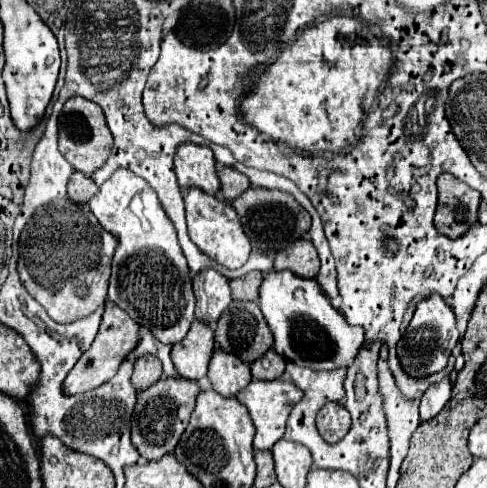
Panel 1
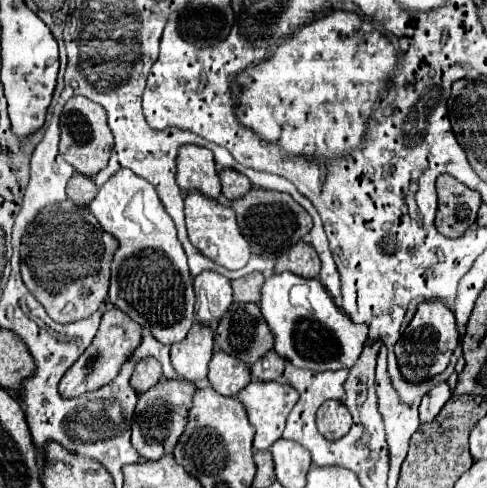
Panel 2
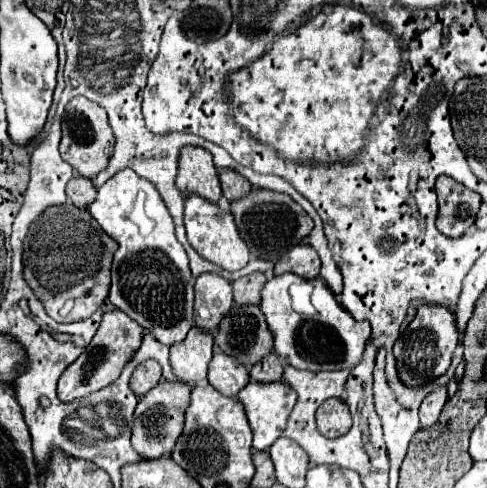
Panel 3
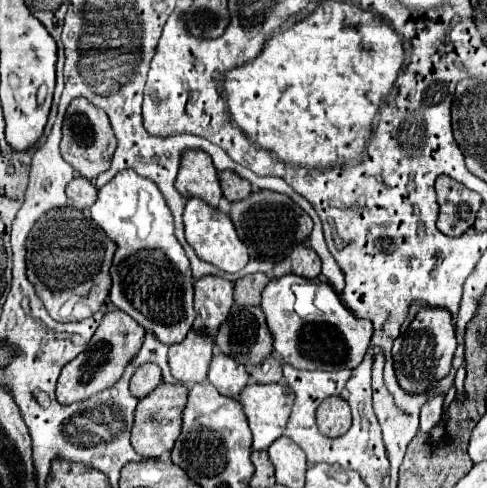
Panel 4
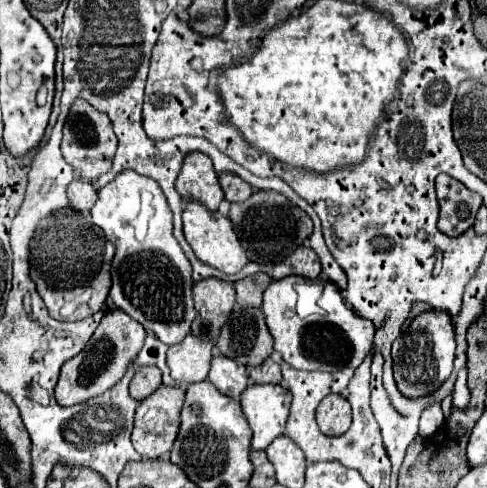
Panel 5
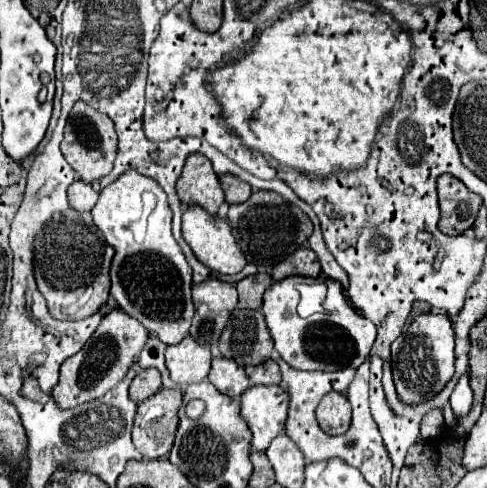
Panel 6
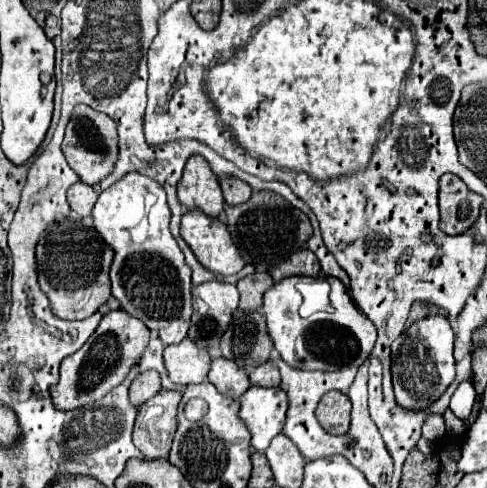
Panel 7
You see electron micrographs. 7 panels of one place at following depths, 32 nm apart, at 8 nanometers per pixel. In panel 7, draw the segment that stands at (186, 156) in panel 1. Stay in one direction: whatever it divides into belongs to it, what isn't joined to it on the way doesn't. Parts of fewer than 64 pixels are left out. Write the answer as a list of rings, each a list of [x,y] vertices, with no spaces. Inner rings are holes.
[[[190,156],[184,174],[178,182],[178,200],[188,210],[198,208],[208,216],[216,218],[224,206],[224,196],[216,174],[202,156]]]

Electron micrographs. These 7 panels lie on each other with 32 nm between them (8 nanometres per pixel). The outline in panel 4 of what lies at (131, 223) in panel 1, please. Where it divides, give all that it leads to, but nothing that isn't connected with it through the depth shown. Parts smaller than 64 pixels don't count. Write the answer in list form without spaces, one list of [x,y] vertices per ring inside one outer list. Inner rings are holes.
[[[122,170],[98,190],[98,200],[92,204],[90,214],[92,220],[106,232],[106,236],[118,244],[118,250],[114,254],[114,264],[110,270],[112,272],[110,302],[128,316],[132,316],[142,328],[152,332],[162,344],[170,346],[184,340],[196,316],[192,308],[194,278],[190,272],[190,262],[186,258],[186,252],[174,236],[172,214],[168,212],[168,206],[156,184],[150,182],[148,178],[138,176],[132,170]]]

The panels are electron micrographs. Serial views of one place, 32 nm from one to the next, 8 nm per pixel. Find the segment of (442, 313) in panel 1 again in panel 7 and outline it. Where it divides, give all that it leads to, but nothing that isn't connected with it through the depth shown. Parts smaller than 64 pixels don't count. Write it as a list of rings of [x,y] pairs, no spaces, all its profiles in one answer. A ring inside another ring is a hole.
[[[428,314],[414,322],[400,338],[392,342],[392,382],[396,400],[402,408],[424,408],[432,404],[454,380],[454,332],[446,316]]]

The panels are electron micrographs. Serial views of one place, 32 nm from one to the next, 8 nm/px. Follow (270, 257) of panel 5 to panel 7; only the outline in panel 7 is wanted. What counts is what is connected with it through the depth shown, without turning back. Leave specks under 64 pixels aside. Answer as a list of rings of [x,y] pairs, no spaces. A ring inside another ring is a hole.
[[[274,192],[252,194],[248,202],[230,206],[226,210],[226,218],[228,218],[230,234],[236,240],[240,254],[244,254],[244,260],[256,266],[258,270],[266,270],[266,272],[276,268],[276,264],[288,260],[292,252],[304,248],[308,238],[312,236],[312,224],[308,216]]]

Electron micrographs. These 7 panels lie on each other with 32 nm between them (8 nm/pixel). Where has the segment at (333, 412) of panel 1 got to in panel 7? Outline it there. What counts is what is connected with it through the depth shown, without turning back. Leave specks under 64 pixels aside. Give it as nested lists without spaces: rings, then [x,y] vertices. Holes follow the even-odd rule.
[[[330,390],[322,396],[316,408],[316,418],[328,434],[346,434],[350,428],[350,410],[352,404],[348,396],[344,392]]]

